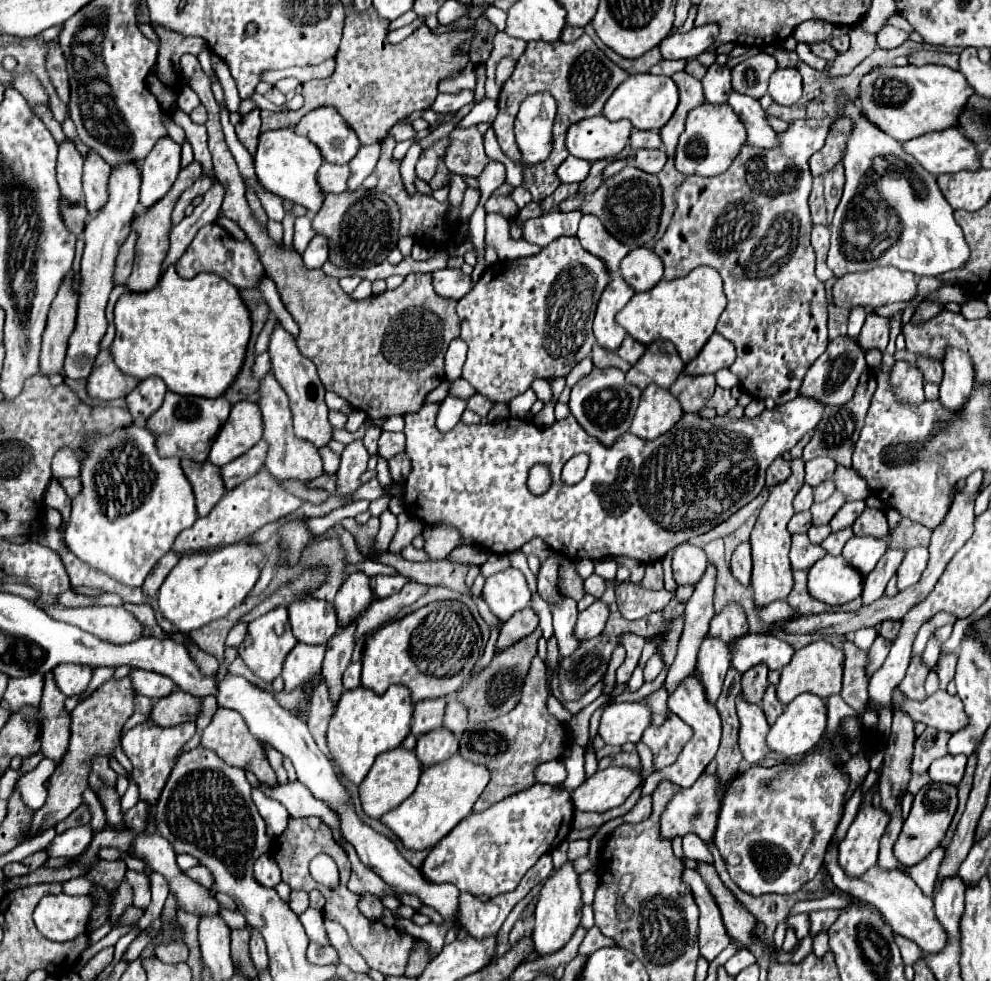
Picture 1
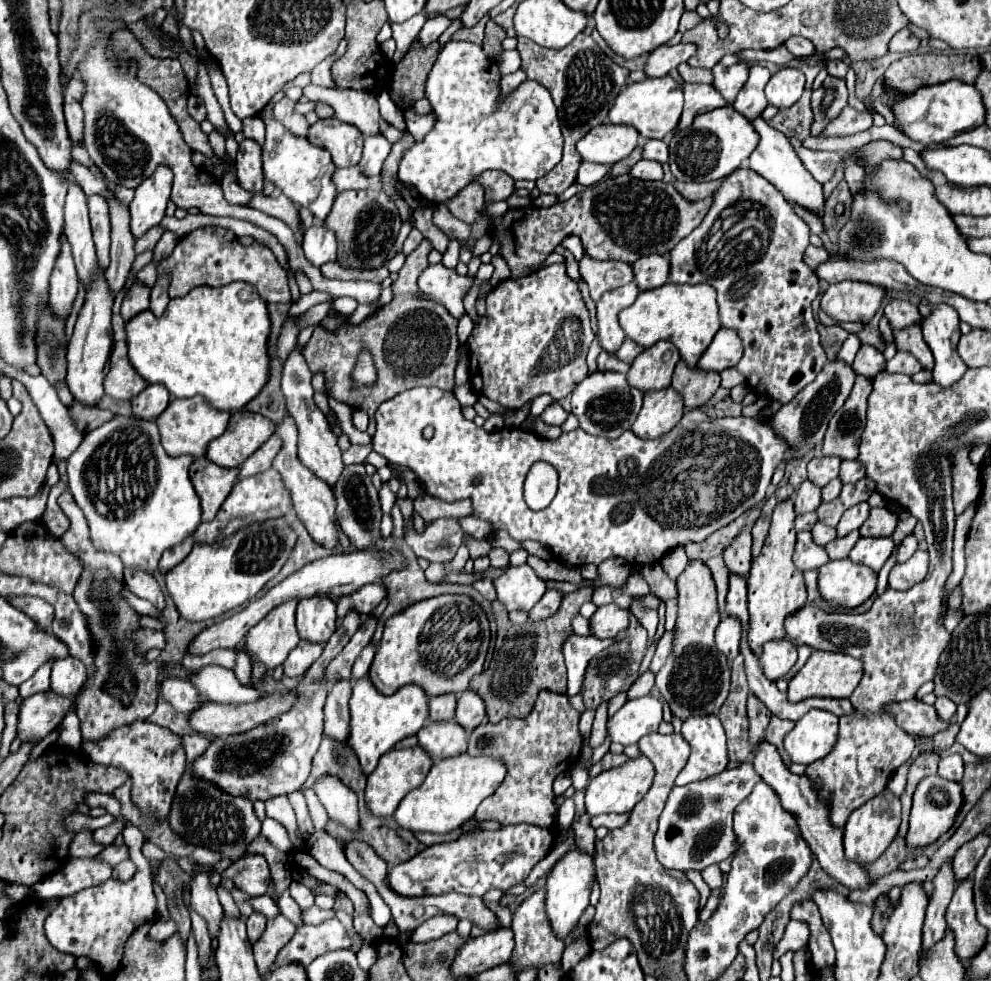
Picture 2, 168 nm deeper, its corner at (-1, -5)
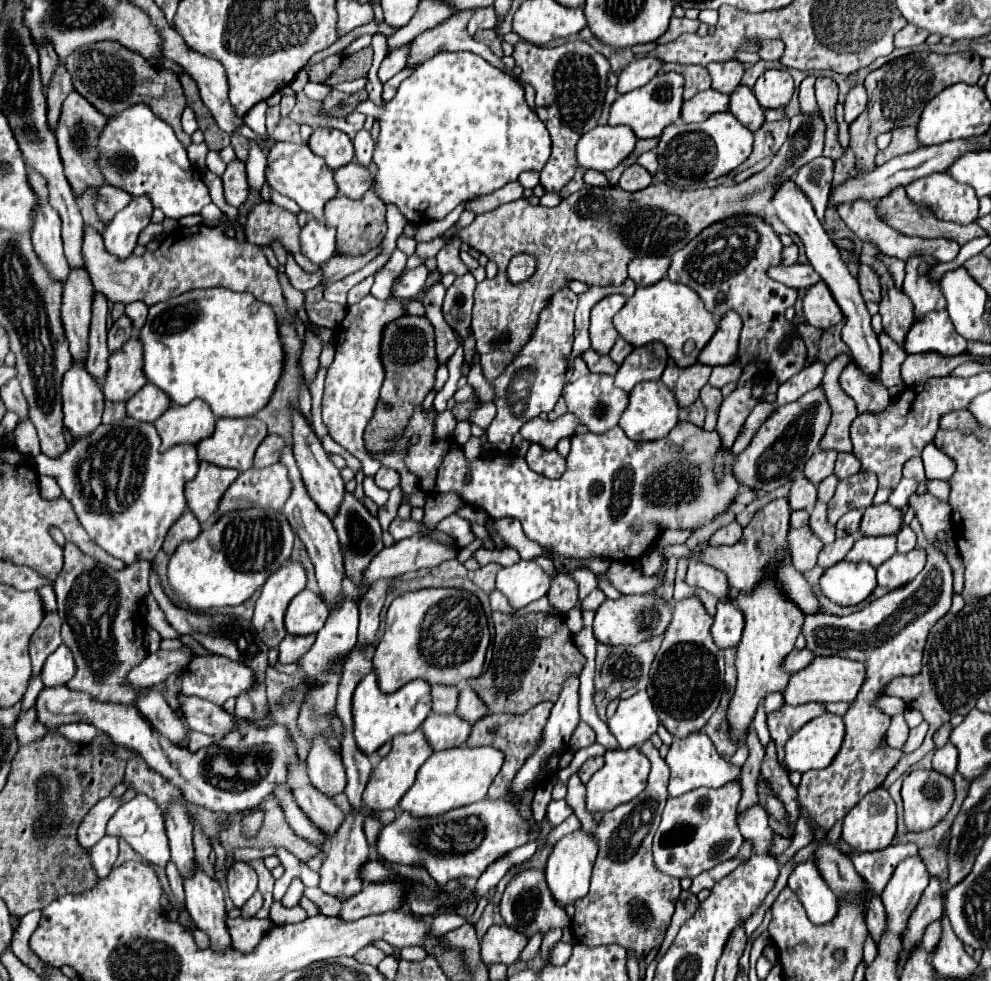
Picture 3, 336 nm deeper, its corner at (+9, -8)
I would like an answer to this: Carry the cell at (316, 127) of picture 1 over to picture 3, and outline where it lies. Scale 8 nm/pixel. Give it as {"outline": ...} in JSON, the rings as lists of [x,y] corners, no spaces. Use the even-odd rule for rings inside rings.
{"outline":[[[316,129],[308,141],[308,147],[320,155],[332,171],[348,165],[354,159],[352,139],[338,129]]]}

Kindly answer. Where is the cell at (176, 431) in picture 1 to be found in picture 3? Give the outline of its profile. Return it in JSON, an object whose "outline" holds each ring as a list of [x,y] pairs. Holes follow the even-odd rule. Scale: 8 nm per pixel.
{"outline":[[[194,399],[188,405],[172,405],[160,419],[156,419],[156,429],[162,437],[164,451],[180,443],[198,443],[212,435],[214,415],[202,399]]]}

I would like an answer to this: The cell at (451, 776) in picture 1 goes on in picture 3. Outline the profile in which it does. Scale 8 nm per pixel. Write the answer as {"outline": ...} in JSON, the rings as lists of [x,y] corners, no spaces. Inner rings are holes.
{"outline":[[[456,747],[452,751],[436,751],[420,767],[416,783],[410,787],[410,791],[400,801],[400,809],[410,811],[414,817],[432,817],[432,815],[442,815],[444,811],[480,801],[486,797],[486,791],[488,791],[490,783],[494,781],[494,777],[498,775],[502,763],[504,763],[504,753],[498,749],[492,749],[492,747]]]}

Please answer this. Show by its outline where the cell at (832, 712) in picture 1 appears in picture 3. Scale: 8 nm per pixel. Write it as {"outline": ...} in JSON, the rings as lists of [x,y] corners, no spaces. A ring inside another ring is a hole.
{"outline":[[[726,783],[720,789],[694,789],[680,797],[670,797],[660,827],[654,835],[654,861],[656,867],[672,877],[694,879],[706,869],[732,859],[744,837],[736,823],[736,807],[740,801],[740,783]]]}

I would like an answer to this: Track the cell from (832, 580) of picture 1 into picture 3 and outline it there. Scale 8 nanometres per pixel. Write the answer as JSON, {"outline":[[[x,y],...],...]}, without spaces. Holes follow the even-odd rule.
{"outline":[[[840,561],[826,569],[820,579],[822,593],[838,605],[858,605],[872,595],[876,585],[876,569],[864,561]]]}

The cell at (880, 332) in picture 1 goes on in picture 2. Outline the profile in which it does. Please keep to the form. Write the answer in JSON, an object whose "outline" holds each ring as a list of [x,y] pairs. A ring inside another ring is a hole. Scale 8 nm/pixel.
{"outline":[[[862,344],[856,354],[856,360],[852,362],[852,368],[856,374],[874,378],[878,372],[882,372],[886,368],[886,360],[884,360],[882,352],[878,352],[874,346]]]}

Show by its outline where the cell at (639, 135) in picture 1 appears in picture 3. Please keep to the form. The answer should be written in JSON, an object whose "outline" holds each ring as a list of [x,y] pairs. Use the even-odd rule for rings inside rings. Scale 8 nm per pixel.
{"outline":[[[654,151],[642,153],[642,155],[638,157],[638,163],[640,163],[648,173],[656,175],[656,171],[658,171],[658,161],[656,161],[656,153],[654,153]]]}

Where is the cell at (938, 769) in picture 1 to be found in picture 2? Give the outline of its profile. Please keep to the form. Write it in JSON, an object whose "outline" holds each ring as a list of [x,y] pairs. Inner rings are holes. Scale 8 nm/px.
{"outline":[[[952,754],[952,756],[946,756],[946,758],[940,760],[938,776],[946,778],[946,780],[952,780],[952,782],[960,782],[962,774],[964,774],[964,762],[958,754]]]}

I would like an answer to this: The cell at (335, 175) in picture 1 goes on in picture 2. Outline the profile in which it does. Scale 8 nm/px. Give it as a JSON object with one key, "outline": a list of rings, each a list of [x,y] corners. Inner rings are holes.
{"outline":[[[350,166],[350,168],[336,168],[334,176],[334,186],[338,192],[346,190],[364,190],[368,188],[368,178],[362,176],[358,166]]]}

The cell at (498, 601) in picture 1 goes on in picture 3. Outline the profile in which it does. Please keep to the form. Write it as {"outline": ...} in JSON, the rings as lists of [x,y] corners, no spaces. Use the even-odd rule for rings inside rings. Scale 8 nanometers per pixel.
{"outline":[[[520,559],[516,565],[502,567],[496,577],[496,589],[502,591],[518,609],[544,597],[548,593],[548,587],[550,577],[536,561],[526,559]]]}

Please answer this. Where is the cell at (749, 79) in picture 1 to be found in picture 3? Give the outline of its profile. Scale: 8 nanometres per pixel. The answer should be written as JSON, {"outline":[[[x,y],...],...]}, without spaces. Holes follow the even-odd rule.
{"outline":[[[744,85],[736,87],[736,91],[730,95],[730,113],[752,133],[758,131],[758,127],[762,127],[764,123],[764,109],[754,99],[752,89]]]}

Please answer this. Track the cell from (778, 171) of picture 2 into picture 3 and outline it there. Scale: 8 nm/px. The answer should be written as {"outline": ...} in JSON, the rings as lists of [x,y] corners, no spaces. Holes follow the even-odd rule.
{"outline":[[[794,181],[784,183],[782,187],[778,187],[774,199],[772,199],[772,207],[776,209],[776,215],[780,217],[780,221],[792,231],[796,233],[804,247],[806,247],[806,257],[810,261],[810,265],[814,267],[814,271],[818,275],[822,275],[822,281],[828,285],[834,301],[838,303],[842,315],[844,315],[844,327],[842,327],[842,341],[848,345],[852,361],[860,367],[860,371],[864,371],[866,375],[880,379],[878,371],[880,371],[880,345],[878,345],[878,335],[874,333],[872,325],[870,325],[870,313],[866,309],[866,303],[860,295],[858,289],[858,281],[850,275],[846,263],[840,257],[840,249],[834,245],[834,241],[830,239],[830,235],[822,229],[818,217],[814,215],[814,209],[808,201],[808,197],[796,187]]]}

